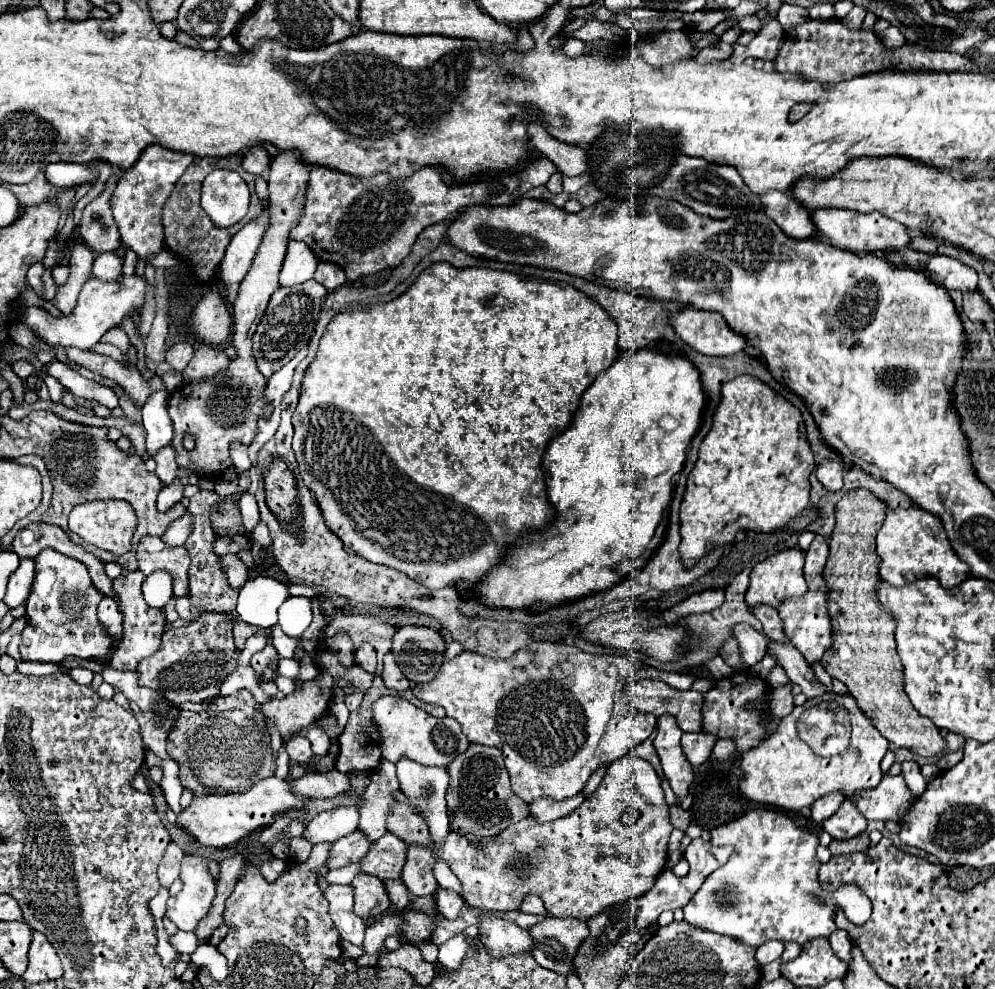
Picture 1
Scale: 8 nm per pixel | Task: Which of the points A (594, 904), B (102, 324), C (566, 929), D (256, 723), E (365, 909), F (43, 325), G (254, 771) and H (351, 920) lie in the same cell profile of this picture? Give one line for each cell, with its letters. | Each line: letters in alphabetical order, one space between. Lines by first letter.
A
B F
C
D G
E
H

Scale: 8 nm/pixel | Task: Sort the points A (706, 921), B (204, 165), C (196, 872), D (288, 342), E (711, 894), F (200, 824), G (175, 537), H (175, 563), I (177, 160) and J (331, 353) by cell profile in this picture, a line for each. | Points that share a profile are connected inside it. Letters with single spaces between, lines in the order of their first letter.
A E
B
C
D
F
G
H
I
J

